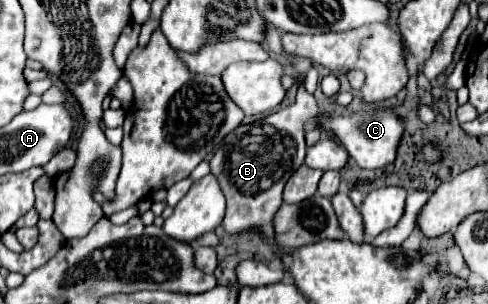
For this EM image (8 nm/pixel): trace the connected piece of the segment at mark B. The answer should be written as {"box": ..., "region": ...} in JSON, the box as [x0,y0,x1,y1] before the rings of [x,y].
{"box":[210,87,316,245],"region":[[[298,87],[298,95],[292,105],[260,121],[240,125],[224,139],[220,149],[216,149],[210,167],[218,177],[228,201],[226,217],[222,221],[226,233],[234,235],[250,227],[260,227],[268,241],[274,245],[272,217],[276,213],[276,207],[282,205],[282,189],[286,181],[304,163],[304,123],[316,113],[316,99],[306,93],[304,87]]]}

